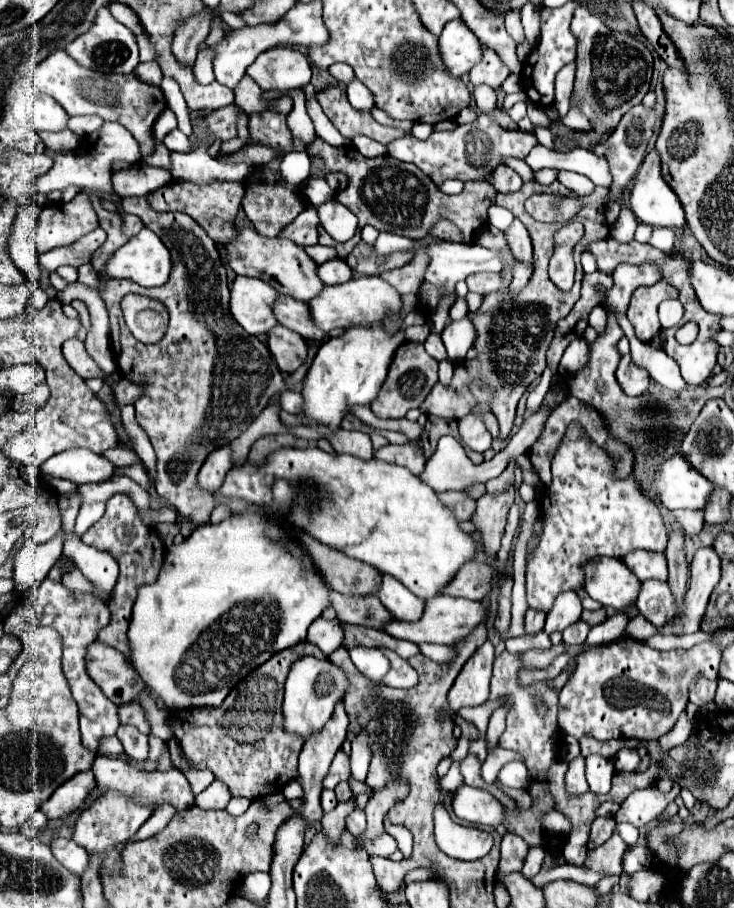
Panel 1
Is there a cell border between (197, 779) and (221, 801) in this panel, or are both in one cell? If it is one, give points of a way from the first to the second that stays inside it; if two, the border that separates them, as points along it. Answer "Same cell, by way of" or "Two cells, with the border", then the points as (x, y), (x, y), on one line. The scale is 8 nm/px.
Two cells, with the border (195, 796), (202, 793), (215, 780)

